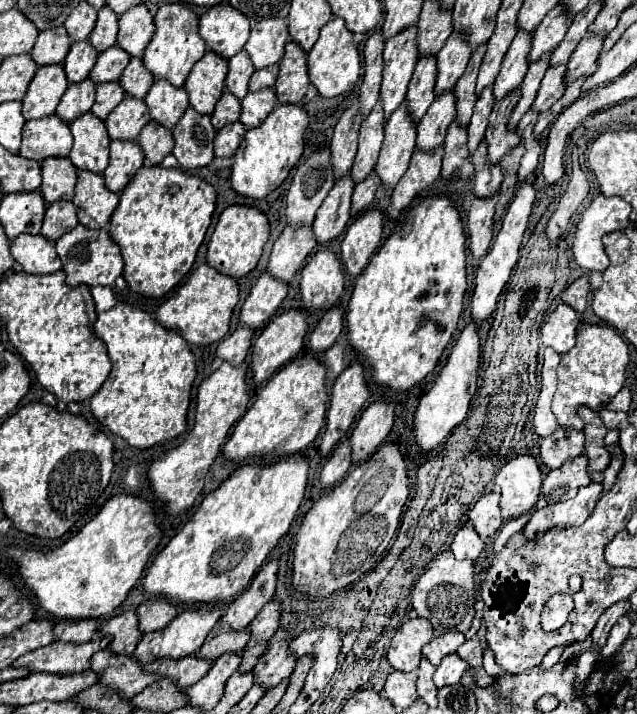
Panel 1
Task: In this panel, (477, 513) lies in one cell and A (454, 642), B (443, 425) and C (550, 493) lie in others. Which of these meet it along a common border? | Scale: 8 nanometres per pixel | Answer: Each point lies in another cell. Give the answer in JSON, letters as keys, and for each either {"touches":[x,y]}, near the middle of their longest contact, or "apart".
{"A":"apart","B":"apart","C":"apart"}

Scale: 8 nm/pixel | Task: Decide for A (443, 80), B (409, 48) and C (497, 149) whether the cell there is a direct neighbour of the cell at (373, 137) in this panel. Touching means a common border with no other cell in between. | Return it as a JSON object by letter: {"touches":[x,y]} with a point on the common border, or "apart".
{"A":"apart","B":{"touches":[382,112]},"C":"apart"}

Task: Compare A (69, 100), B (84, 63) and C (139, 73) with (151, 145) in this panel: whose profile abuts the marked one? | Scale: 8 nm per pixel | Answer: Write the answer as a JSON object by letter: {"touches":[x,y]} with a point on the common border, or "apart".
{"A":"apart","B":"apart","C":"apart"}

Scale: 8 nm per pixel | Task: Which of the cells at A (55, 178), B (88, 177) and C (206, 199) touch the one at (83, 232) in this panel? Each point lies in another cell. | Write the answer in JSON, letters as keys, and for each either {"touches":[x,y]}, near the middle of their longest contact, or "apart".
{"A":"apart","B":{"touches":[91,228]},"C":{"touches":[119,248]}}

